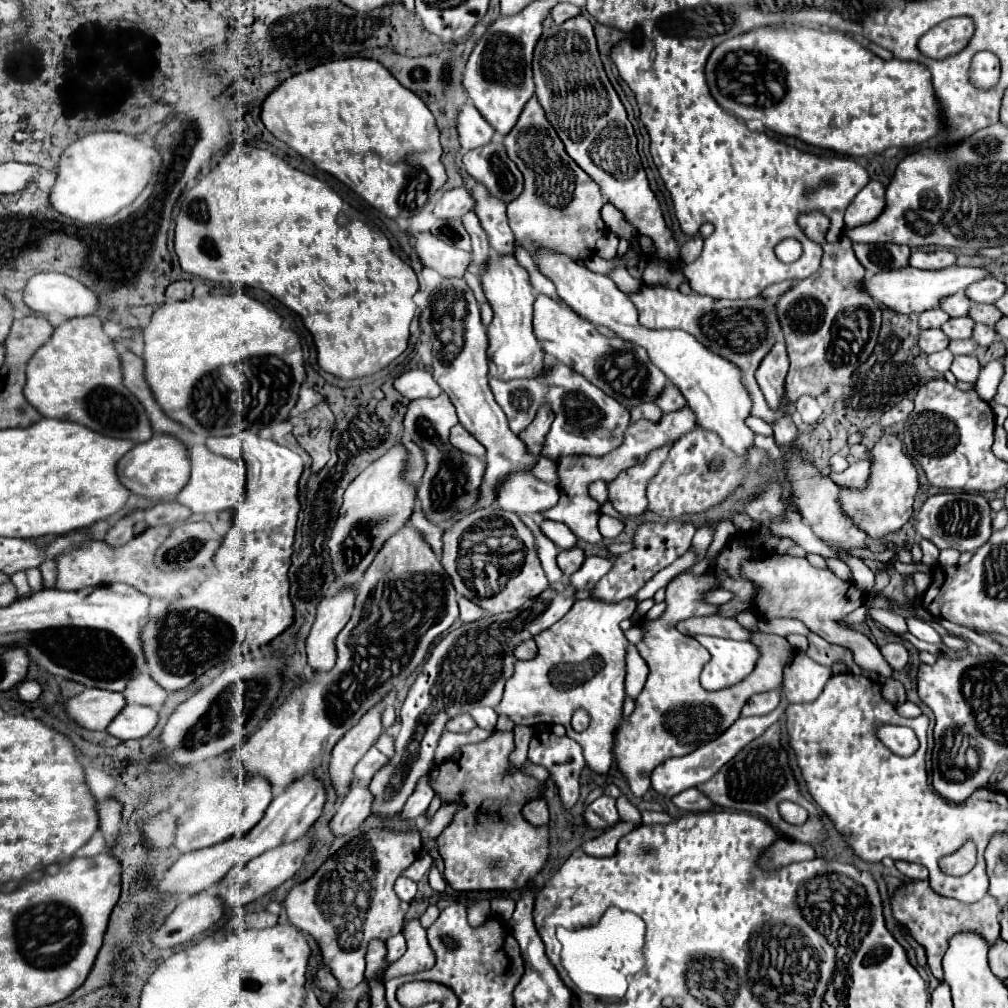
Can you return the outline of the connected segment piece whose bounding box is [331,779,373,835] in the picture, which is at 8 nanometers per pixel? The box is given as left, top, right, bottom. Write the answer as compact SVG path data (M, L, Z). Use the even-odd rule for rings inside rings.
M353 779L353 783L349 785L349 793L341 801L341 807L337 809L331 821L333 833L343 835L357 829L371 813L371 805L373 805L373 793L367 789L367 785Z

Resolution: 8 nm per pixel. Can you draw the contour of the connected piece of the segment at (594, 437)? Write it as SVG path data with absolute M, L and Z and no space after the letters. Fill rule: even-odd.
M555 363L547 375L539 375L535 379L515 379L501 381L489 379L489 387L493 391L495 401L507 415L509 427L513 431L513 421L533 421L539 405L543 401L551 403L555 411L553 427L545 437L543 455L549 459L569 457L569 455L607 455L611 449L619 447L623 435L631 423L629 411L619 405L615 399L605 395L599 387L589 383L583 375L573 371L563 363Z

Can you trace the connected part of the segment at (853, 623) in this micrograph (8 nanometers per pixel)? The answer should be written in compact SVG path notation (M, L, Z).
M859 607L859 609L851 611L851 613L843 619L843 623L845 623L847 627L857 627L857 625L861 625L861 623L865 621L865 615L867 615L867 607Z

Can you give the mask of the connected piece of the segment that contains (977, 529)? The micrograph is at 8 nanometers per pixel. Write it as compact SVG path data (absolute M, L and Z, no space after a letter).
M939 493L931 495L921 511L917 513L917 533L929 539L939 549L953 547L957 551L975 551L993 533L991 529L991 509L985 497L979 493Z

